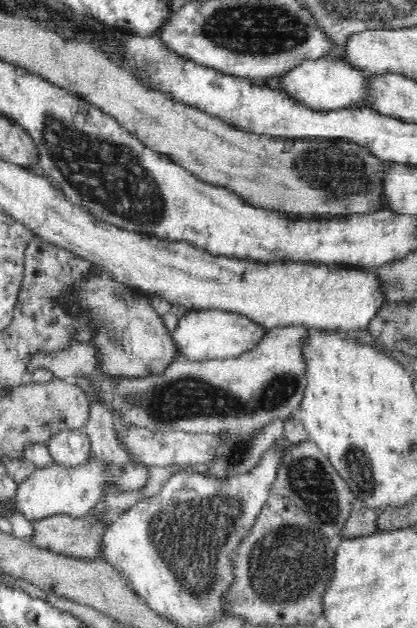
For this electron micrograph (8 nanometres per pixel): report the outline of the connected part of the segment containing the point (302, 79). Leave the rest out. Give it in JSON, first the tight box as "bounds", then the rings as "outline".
{"bounds":[275,56,366,112],"outline":[[[334,56],[315,58],[303,61],[297,67],[283,72],[277,79],[275,90],[313,111],[329,112],[343,108],[354,109],[355,103],[362,105],[366,90],[366,73],[351,68],[342,59]]]}

